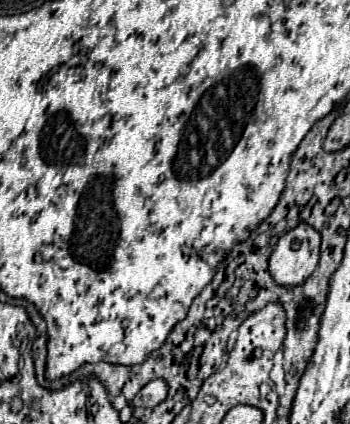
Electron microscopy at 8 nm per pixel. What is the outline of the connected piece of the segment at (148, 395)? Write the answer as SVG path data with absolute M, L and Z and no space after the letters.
M154 379L154 383L142 387L134 401L138 401L138 405L142 407L156 407L158 403L162 403L162 399L166 399L166 383L162 383L162 379Z

